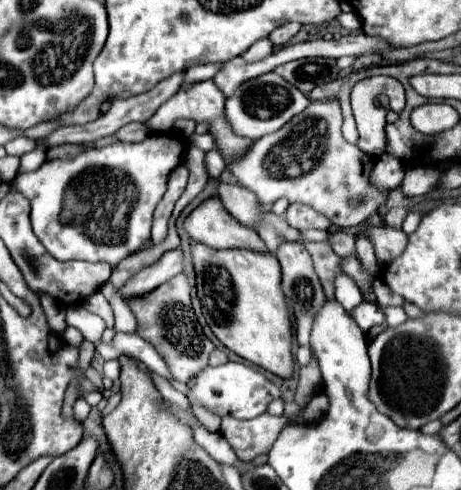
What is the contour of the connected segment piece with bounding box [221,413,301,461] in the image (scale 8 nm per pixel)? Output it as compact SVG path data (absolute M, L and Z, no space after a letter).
M263 413L249 421L239 421L233 417L221 419L221 435L233 447L241 461L253 461L261 453L269 453L281 429L287 425L301 425L299 417L291 421L285 417L273 417Z

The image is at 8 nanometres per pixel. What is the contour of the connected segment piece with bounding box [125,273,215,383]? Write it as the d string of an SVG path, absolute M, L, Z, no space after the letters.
M185 273L175 275L173 279L169 279L169 283L157 287L157 291L149 291L149 295L141 295L141 299L125 299L125 303L137 317L137 333L157 349L177 381L187 383L189 379L193 379L193 375L207 367L209 353L215 349L215 345L205 337L193 313L191 285Z

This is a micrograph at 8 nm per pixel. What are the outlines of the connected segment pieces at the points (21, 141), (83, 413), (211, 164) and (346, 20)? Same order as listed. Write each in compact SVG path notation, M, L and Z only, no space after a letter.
M15 137L9 143L5 143L7 155L15 155L15 157L21 157L21 155L33 151L33 149L35 149L35 141L27 139L27 137Z
M79 398L73 406L75 418L80 423L83 423L85 421L89 415L90 410L91 406L85 401L84 398Z
M209 151L205 157L205 165L207 165L207 171L213 179L217 179L225 171L225 161L219 151Z
M355 12L341 13L337 20L348 30L356 30L361 28L361 19Z

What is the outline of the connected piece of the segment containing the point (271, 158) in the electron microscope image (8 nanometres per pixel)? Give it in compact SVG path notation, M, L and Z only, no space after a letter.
M337 99L329 101L311 101L307 109L295 115L289 123L285 123L279 131L269 133L261 139L255 139L245 155L227 163L229 171L235 175L239 185L247 187L257 195L261 203L275 203L281 197L287 197L291 203L305 203L315 211L323 213L337 227L357 227L369 215L377 213L385 203L387 193L369 185L369 173L373 171L375 159L359 151L357 145L351 145L341 135L343 115Z

